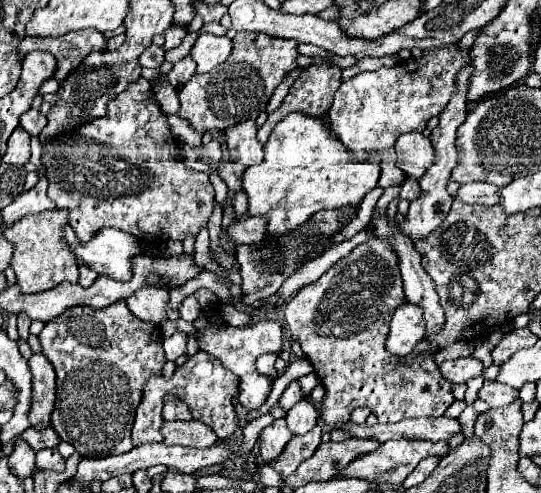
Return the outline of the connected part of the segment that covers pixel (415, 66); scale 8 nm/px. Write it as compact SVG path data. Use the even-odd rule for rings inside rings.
M457 43L423 51L421 58L400 60L393 67L381 67L371 73L355 75L341 83L335 93L329 121L335 135L351 151L375 151L381 155L379 187L401 185L407 175L397 167L395 141L399 135L427 127L427 121L439 115L455 95L455 77L467 65L469 51Z

